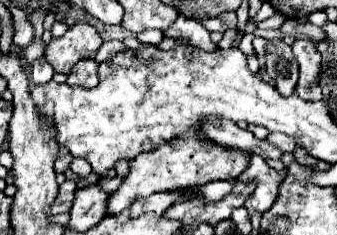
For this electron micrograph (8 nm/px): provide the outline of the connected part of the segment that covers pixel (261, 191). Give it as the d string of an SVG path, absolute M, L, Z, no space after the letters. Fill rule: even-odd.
M255 153L249 155L249 165L237 179L241 183L255 183L255 191L245 203L249 217L253 217L257 213L261 215L273 205L277 191L279 191L279 185L283 183L283 177L285 177L285 169L275 171L273 167L269 167L265 163L263 157L259 157Z

